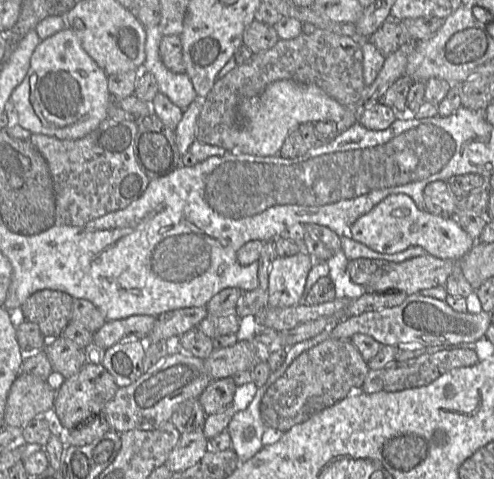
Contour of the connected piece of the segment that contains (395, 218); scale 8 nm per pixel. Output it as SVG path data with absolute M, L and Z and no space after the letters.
M394 194L383 199L352 224L348 236L379 253L394 254L420 246L432 256L453 261L461 259L477 242L453 217L441 217L421 210L406 194Z

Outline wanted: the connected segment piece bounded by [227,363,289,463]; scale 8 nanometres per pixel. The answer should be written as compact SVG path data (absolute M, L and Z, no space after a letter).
M282 365L273 372L262 387L257 387L257 392L249 406L236 412L227 427L231 438L231 449L235 451L239 462L245 462L252 458L264 446L262 437L266 426L260 415L260 403L263 395L288 368L289 365Z

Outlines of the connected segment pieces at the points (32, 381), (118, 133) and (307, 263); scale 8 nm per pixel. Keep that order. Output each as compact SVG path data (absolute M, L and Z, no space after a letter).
M20 373L7 397L4 426L23 428L38 414L53 409L55 392L45 380Z
M109 118L80 139L58 139L43 134L30 136L29 142L44 158L52 176L56 199L55 225L84 225L105 214L127 207L144 193L150 179L142 171L135 157L137 132L136 121L116 121Z
M304 250L290 257L276 257L269 272L268 306L289 307L303 301L307 276L314 258Z

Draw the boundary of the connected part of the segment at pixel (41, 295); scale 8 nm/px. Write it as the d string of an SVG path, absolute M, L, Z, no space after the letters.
M43 289L21 305L25 319L38 325L46 339L59 337L71 321L73 297L65 292Z

